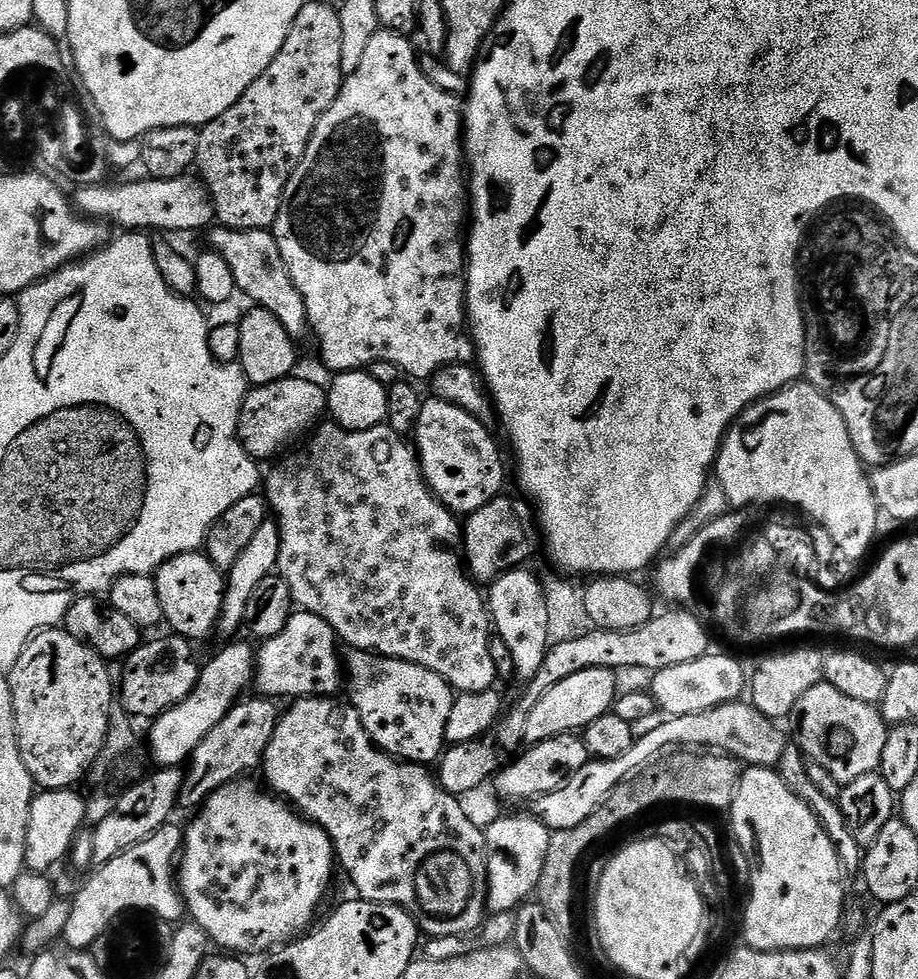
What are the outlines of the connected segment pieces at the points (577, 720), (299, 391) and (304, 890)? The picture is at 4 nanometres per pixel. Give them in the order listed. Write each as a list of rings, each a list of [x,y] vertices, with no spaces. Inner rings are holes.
[[[595,668],[582,670],[582,674],[574,674],[571,678],[558,682],[558,686],[552,687],[547,694],[542,694],[542,698],[538,698],[538,706],[534,706],[530,719],[526,721],[524,744],[531,746],[550,738],[579,733],[588,728],[590,722],[609,715],[618,699],[616,676],[617,673],[611,668]]]
[[[291,376],[278,382],[255,385],[244,397],[238,420],[239,441],[253,460],[265,462],[278,453],[281,455],[286,450],[284,448],[292,443],[295,445],[298,442],[296,440],[305,431],[305,434],[311,431],[327,413],[327,389],[322,384],[320,386],[312,380],[298,377]]]
[[[241,778],[233,780],[232,783],[222,786],[214,795],[204,801],[202,807],[195,813],[196,816],[189,822],[188,828],[183,829],[184,847],[178,857],[178,887],[180,895],[184,897],[184,907],[191,923],[197,924],[209,941],[216,944],[217,949],[227,950],[232,954],[244,954],[240,952],[264,952],[275,949],[285,942],[291,942],[301,934],[307,933],[313,927],[312,919],[332,884],[332,864],[337,863],[336,854],[332,847],[332,839],[312,821],[301,818],[294,811],[291,804],[280,799],[275,794],[269,794],[259,783],[252,781],[252,778]]]

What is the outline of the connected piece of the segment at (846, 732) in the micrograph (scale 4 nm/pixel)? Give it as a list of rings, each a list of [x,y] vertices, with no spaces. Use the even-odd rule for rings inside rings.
[[[821,682],[802,694],[794,720],[800,723],[794,740],[801,752],[811,763],[826,766],[841,786],[879,769],[889,730],[879,707],[846,698],[846,694],[834,690],[834,686]]]

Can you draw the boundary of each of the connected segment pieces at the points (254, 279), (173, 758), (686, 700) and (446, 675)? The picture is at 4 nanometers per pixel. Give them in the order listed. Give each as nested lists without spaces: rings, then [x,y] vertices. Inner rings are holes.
[[[216,226],[208,234],[208,240],[212,243],[209,245],[215,252],[222,254],[222,258],[226,258],[227,264],[230,265],[230,270],[234,270],[237,289],[241,293],[245,292],[252,299],[251,303],[253,305],[270,310],[274,314],[274,318],[278,318],[278,322],[282,322],[282,326],[286,326],[286,334],[290,334],[292,340],[303,341],[303,336],[307,337],[310,332],[308,315],[306,314],[306,302],[302,302],[302,294],[298,294],[298,286],[294,286],[294,282],[286,270],[286,262],[282,262],[282,254],[278,250],[278,242],[271,231],[234,230],[233,228]]]
[[[228,642],[217,656],[212,656],[200,669],[194,690],[182,702],[151,721],[146,745],[151,759],[161,768],[178,768],[191,761],[194,750],[226,718],[226,714],[245,695],[256,674],[256,652],[248,644]]]
[[[709,654],[698,658],[694,662],[682,662],[682,666],[670,666],[666,670],[655,673],[651,677],[652,685],[650,691],[652,697],[656,700],[657,709],[665,717],[681,716],[682,714],[702,714],[702,710],[710,710],[719,704],[731,704],[739,701],[740,696],[746,692],[746,672],[744,676],[744,668],[732,656],[715,656]]]
[[[335,422],[321,423],[319,427],[311,433],[312,441],[305,448],[297,447],[293,456],[285,455],[284,464],[280,464],[272,473],[267,473],[266,479],[262,484],[262,492],[268,502],[271,515],[277,524],[280,525],[282,534],[282,554],[278,554],[278,575],[290,586],[292,603],[297,609],[318,614],[322,622],[326,622],[336,631],[337,637],[344,640],[349,645],[349,649],[357,652],[375,652],[377,656],[389,656],[395,660],[409,660],[418,666],[426,666],[426,670],[434,670],[447,684],[457,693],[461,692],[491,692],[497,687],[498,677],[496,675],[496,663],[490,654],[488,647],[494,635],[490,613],[486,603],[486,596],[472,579],[465,561],[461,556],[462,548],[462,524],[455,512],[449,510],[438,497],[428,488],[428,483],[424,480],[424,475],[420,473],[420,462],[414,451],[413,445],[405,437],[399,436],[395,430],[389,428],[387,423],[382,423],[377,428],[370,430],[358,430],[348,432]],[[378,552],[388,552],[384,558]],[[402,552],[434,552],[434,558],[426,560],[434,566],[434,584],[412,584],[420,582],[422,576],[412,576],[410,566],[406,566],[406,558],[400,558]]]

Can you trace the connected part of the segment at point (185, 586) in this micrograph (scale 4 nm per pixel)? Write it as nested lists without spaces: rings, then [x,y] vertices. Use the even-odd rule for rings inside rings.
[[[203,551],[178,554],[156,569],[154,579],[158,586],[158,598],[162,601],[164,624],[172,627],[169,629],[175,635],[199,642],[211,632],[217,631],[224,602],[226,576],[214,566],[214,562],[210,562],[207,554]]]

